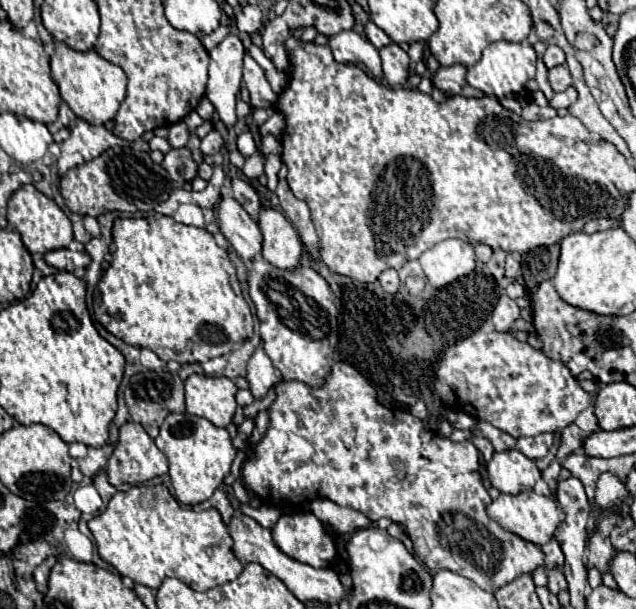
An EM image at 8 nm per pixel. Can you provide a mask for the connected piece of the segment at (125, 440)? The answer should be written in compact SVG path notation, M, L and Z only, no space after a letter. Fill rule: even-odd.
M125 423L119 429L119 443L109 457L109 483L137 485L167 473L167 457L139 423Z

